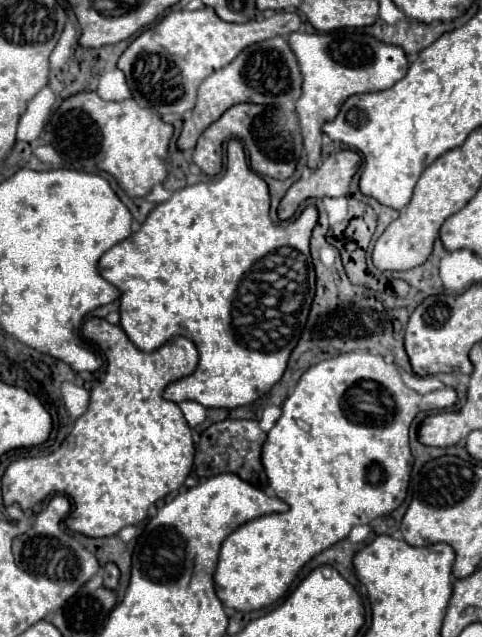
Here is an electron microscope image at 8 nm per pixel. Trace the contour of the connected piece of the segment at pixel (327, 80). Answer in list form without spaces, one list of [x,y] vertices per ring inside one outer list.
[[[339,29],[331,33],[297,31],[289,35],[289,45],[295,51],[303,73],[303,95],[297,101],[297,117],[301,123],[309,167],[315,169],[321,159],[321,127],[337,117],[345,99],[353,93],[375,93],[393,87],[409,71],[409,61],[401,47],[381,43],[379,39],[359,33],[355,29]]]

